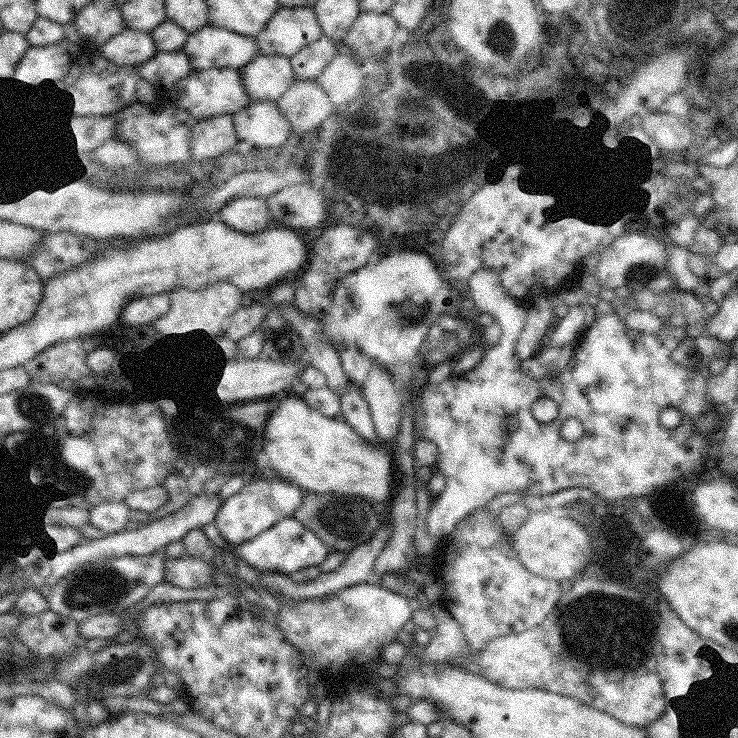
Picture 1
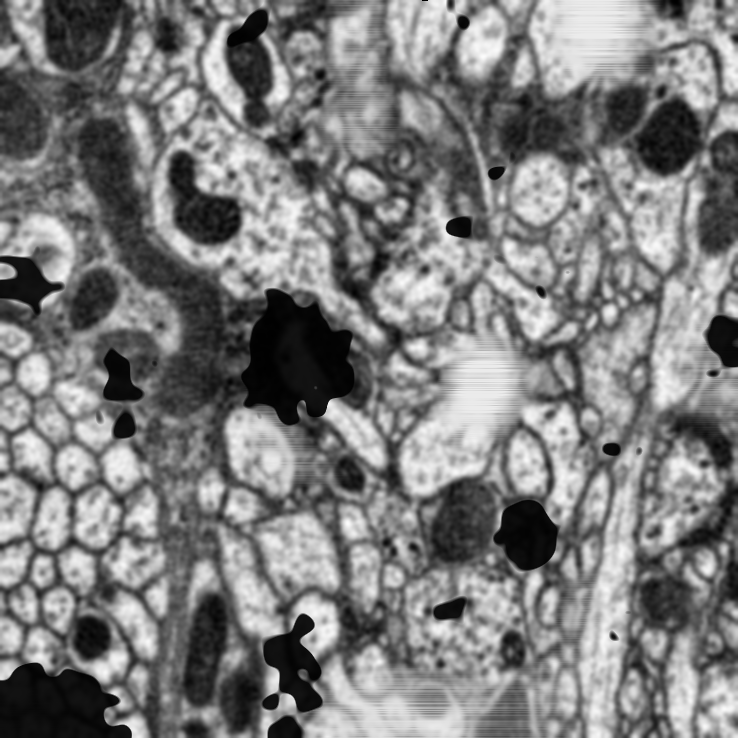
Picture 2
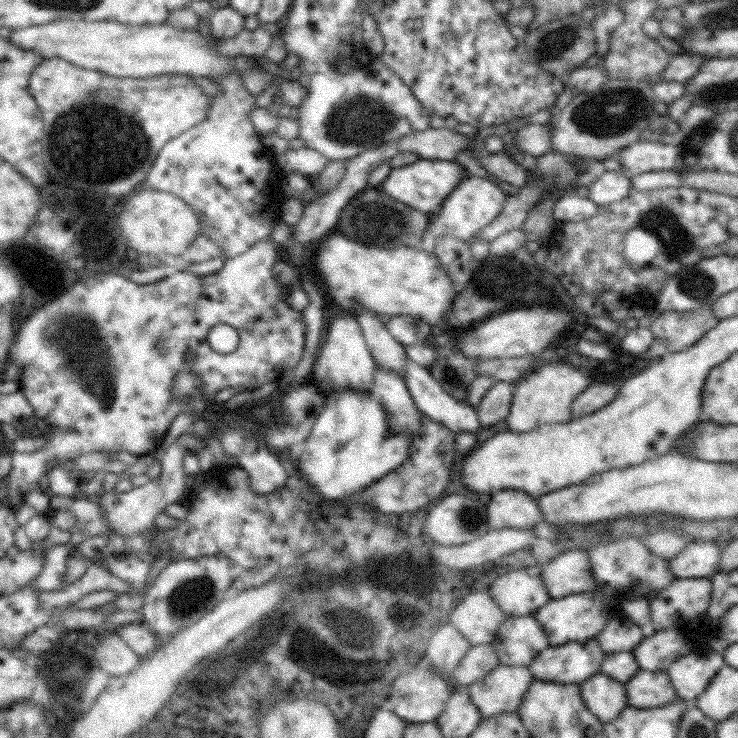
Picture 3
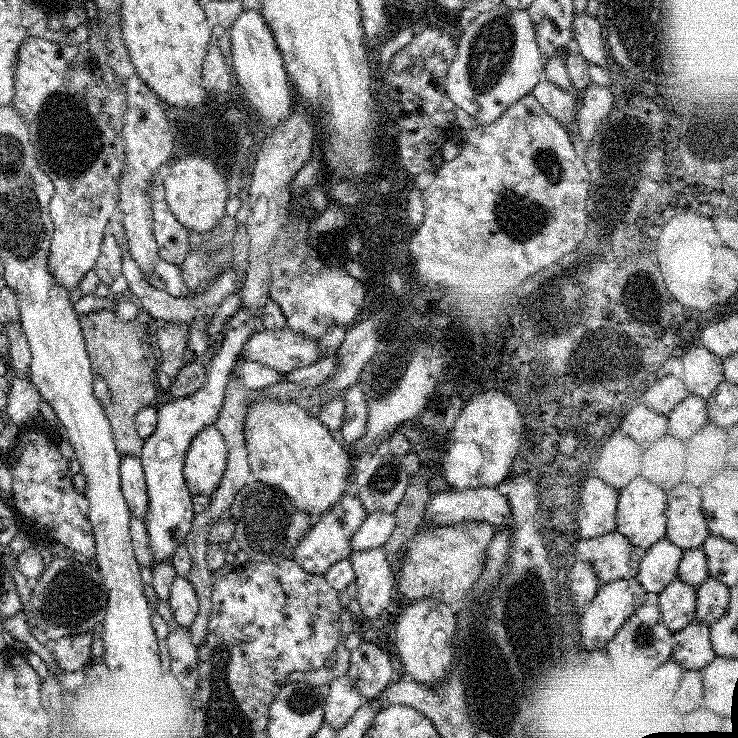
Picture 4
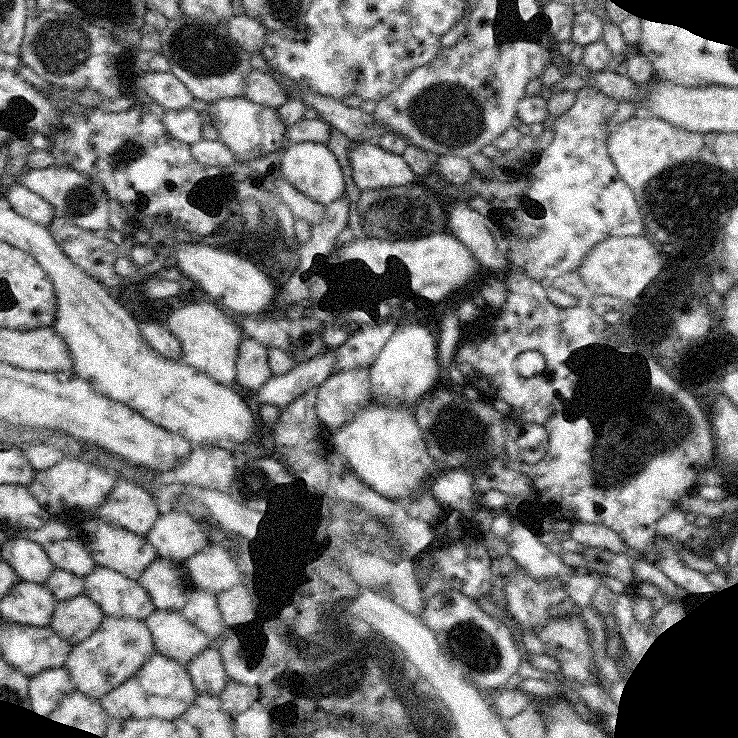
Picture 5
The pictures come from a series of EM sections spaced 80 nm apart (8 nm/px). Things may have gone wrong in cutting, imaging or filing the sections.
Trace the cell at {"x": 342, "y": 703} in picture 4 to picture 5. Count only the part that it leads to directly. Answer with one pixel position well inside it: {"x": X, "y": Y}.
{"x": 28, "y": 202}

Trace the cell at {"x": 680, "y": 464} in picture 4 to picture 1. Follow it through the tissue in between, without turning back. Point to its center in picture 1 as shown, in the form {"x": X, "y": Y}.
{"x": 265, "y": 79}

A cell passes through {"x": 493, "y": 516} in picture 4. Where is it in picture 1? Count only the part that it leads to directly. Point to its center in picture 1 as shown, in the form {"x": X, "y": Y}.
{"x": 248, "y": 215}

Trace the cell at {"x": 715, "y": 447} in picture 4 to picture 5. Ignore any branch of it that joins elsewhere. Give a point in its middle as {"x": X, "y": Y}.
{"x": 172, "y": 635}

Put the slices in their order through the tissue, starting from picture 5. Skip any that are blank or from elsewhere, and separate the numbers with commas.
5, 3, 1, 2, 4

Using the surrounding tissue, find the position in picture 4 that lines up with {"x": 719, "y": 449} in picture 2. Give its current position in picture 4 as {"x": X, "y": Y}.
{"x": 18, "y": 449}

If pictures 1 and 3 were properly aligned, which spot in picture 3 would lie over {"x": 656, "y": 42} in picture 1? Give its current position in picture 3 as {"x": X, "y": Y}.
{"x": 134, "y": 735}

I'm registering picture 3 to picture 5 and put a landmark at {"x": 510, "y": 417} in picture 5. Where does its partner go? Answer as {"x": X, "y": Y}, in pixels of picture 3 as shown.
{"x": 230, "y": 397}

